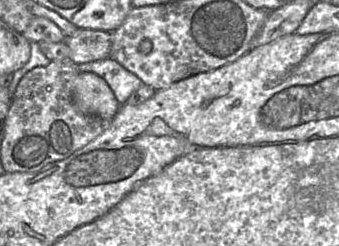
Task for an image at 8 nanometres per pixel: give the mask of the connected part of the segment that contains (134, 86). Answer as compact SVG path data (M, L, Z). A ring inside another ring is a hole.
M106 58L78 64L80 72L92 72L102 77L114 92L118 102L124 104L142 84L142 80L117 61Z

